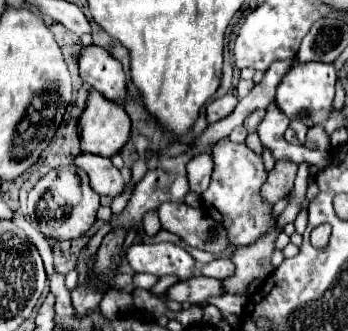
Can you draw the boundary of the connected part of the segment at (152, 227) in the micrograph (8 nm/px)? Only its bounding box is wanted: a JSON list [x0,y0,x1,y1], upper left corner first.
[143,212,161,236]

